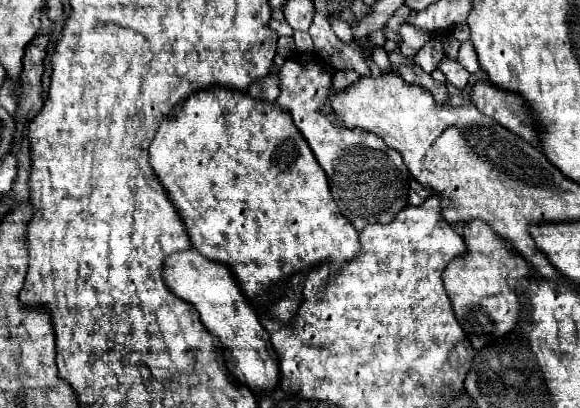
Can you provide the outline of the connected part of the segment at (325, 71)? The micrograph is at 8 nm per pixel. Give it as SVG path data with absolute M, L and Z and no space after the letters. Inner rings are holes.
M302 54L300 60L286 60L278 70L280 96L276 102L290 112L294 124L304 134L318 164L326 172L340 212L354 224L354 228L362 230L364 226L378 222L388 224L402 208L408 206L408 168L402 162L402 156L388 148L380 136L362 128L348 130L334 126L320 114L320 106L332 86L332 72L334 70L328 64L316 64L308 54Z

